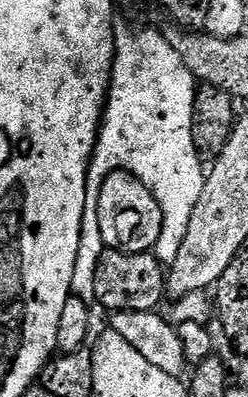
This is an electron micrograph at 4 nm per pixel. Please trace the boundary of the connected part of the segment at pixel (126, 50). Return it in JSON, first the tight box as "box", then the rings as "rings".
{"box":[71,25,206,306],"rings":[[[117,25],[115,31],[116,59],[112,61],[112,79],[108,85],[108,100],[100,123],[100,134],[96,137],[96,147],[88,165],[87,202],[83,208],[78,259],[75,261],[74,278],[71,280],[73,297],[80,298],[89,306],[96,302],[94,277],[98,260],[106,248],[98,223],[96,202],[106,176],[110,176],[116,170],[126,170],[138,180],[142,180],[146,188],[150,188],[154,200],[158,200],[158,208],[162,208],[162,236],[158,236],[154,253],[165,264],[171,264],[174,256],[178,256],[178,251],[182,249],[182,240],[186,240],[186,232],[190,229],[190,216],[194,216],[194,208],[198,205],[198,196],[202,196],[206,177],[206,166],[194,148],[192,135],[198,80],[190,72],[190,68],[182,64],[182,56],[178,56],[178,52],[170,48],[159,29],[135,30],[132,26]]]}

